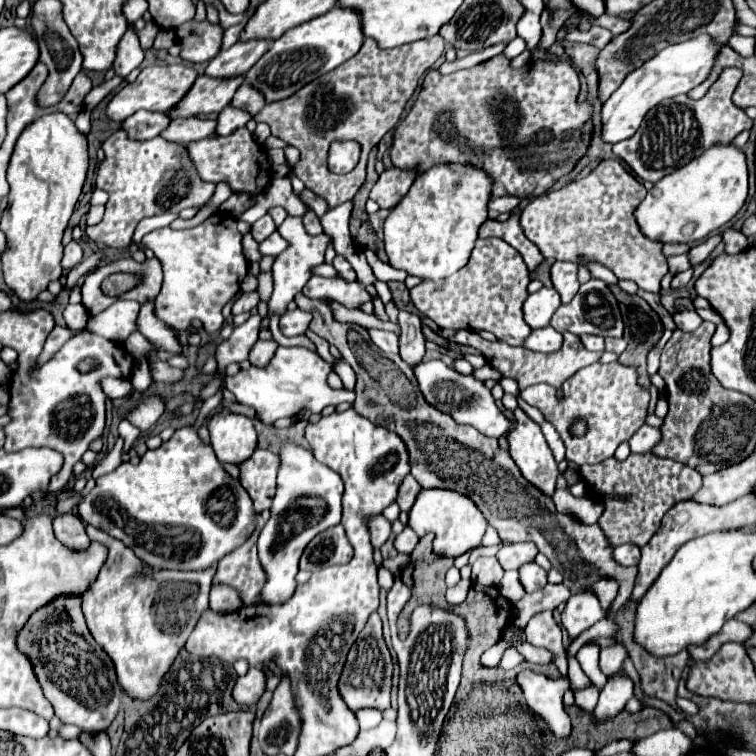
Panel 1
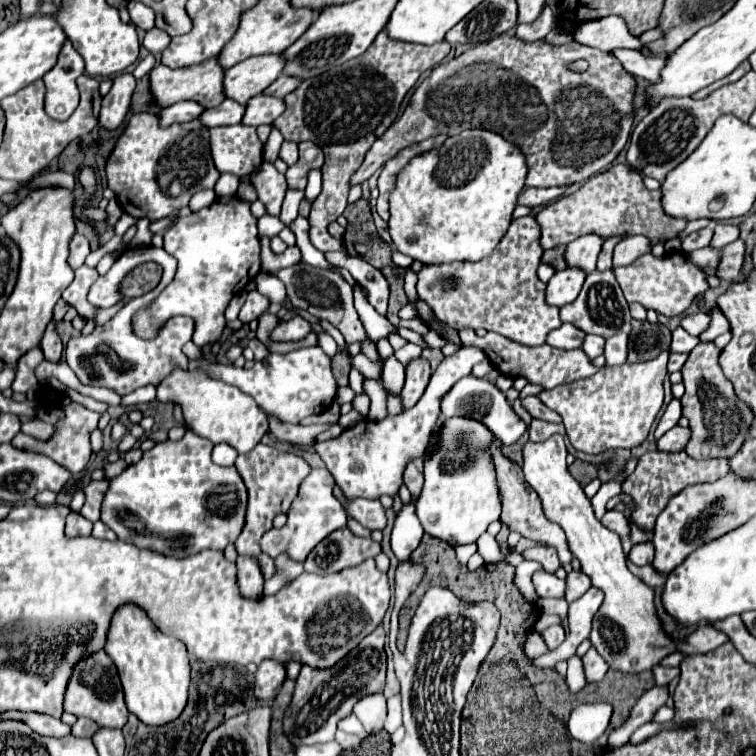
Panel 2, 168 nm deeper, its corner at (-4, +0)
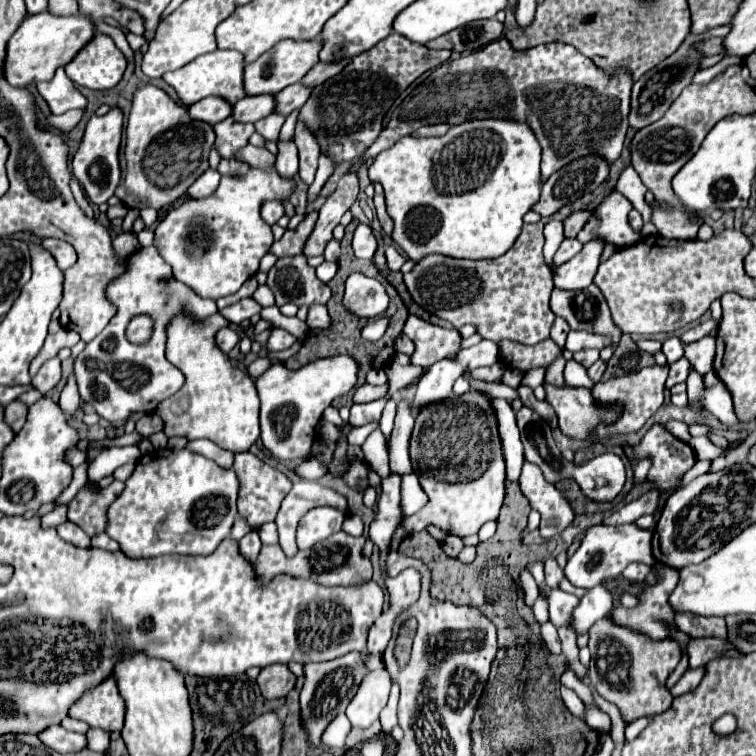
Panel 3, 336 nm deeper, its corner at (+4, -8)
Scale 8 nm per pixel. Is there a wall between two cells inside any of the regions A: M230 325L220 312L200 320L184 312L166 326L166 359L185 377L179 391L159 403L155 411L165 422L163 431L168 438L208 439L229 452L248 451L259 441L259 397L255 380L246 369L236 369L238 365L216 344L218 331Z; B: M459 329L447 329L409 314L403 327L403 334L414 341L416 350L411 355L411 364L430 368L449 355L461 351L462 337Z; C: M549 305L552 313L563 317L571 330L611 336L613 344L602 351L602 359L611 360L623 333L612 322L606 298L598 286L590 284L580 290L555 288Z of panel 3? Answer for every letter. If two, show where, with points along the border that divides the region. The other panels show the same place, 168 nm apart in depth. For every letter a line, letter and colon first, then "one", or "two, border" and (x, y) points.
A: one
B: one
C: one

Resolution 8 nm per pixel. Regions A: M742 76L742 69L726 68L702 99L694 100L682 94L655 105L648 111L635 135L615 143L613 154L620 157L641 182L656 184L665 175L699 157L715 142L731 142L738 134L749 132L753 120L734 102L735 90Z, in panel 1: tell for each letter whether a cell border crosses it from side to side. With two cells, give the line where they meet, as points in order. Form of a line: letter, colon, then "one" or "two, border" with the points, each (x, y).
A: one

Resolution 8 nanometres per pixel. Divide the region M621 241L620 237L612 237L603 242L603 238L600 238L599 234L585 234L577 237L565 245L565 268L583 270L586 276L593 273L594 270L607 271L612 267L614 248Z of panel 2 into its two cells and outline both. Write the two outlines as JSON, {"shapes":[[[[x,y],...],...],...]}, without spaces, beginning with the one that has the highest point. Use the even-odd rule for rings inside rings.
{"shapes":[[[[585,234],[565,245],[565,268],[580,269],[586,274],[596,270],[596,260],[603,245],[599,234]]],[[[612,237],[612,239],[603,242],[601,251],[598,253],[599,255],[596,260],[597,271],[607,271],[612,267],[614,248],[621,241],[620,237]]]]}

